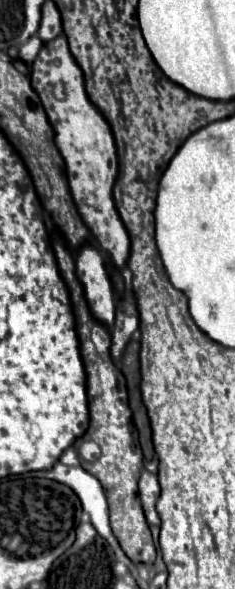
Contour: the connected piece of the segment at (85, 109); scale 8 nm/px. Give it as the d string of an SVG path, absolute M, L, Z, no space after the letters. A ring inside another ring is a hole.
M61 34L51 42L45 42L41 52L37 54L33 66L31 66L31 86L37 90L47 118L55 130L57 138L57 148L65 160L67 168L67 178L69 178L69 188L75 200L75 206L95 236L97 244L101 250L107 252L111 262L123 270L131 252L131 240L129 234L117 214L115 202L113 202L113 184L117 180L119 172L119 160L117 160L117 148L115 148L115 138L113 132L103 118L103 114L93 106L85 92L85 78L81 68L77 66L75 58L69 52L67 38ZM55 82L65 84L65 100L55 100L53 96L53 86Z

